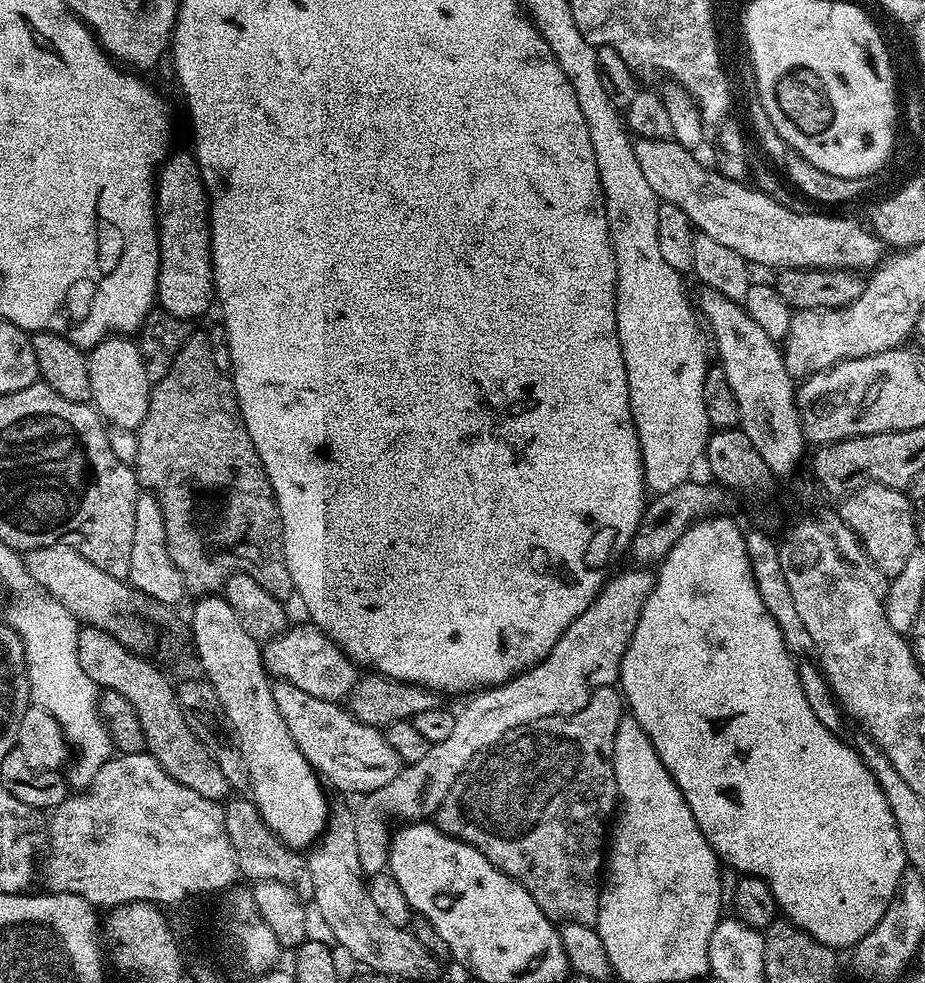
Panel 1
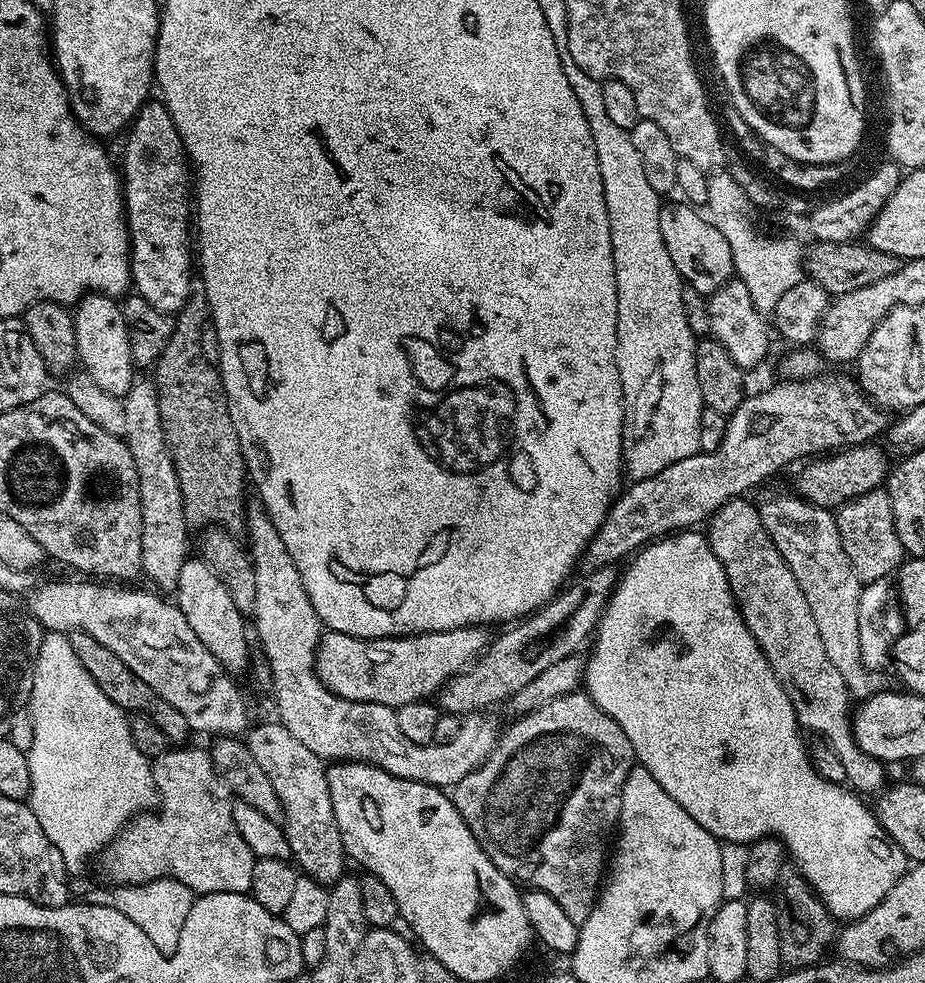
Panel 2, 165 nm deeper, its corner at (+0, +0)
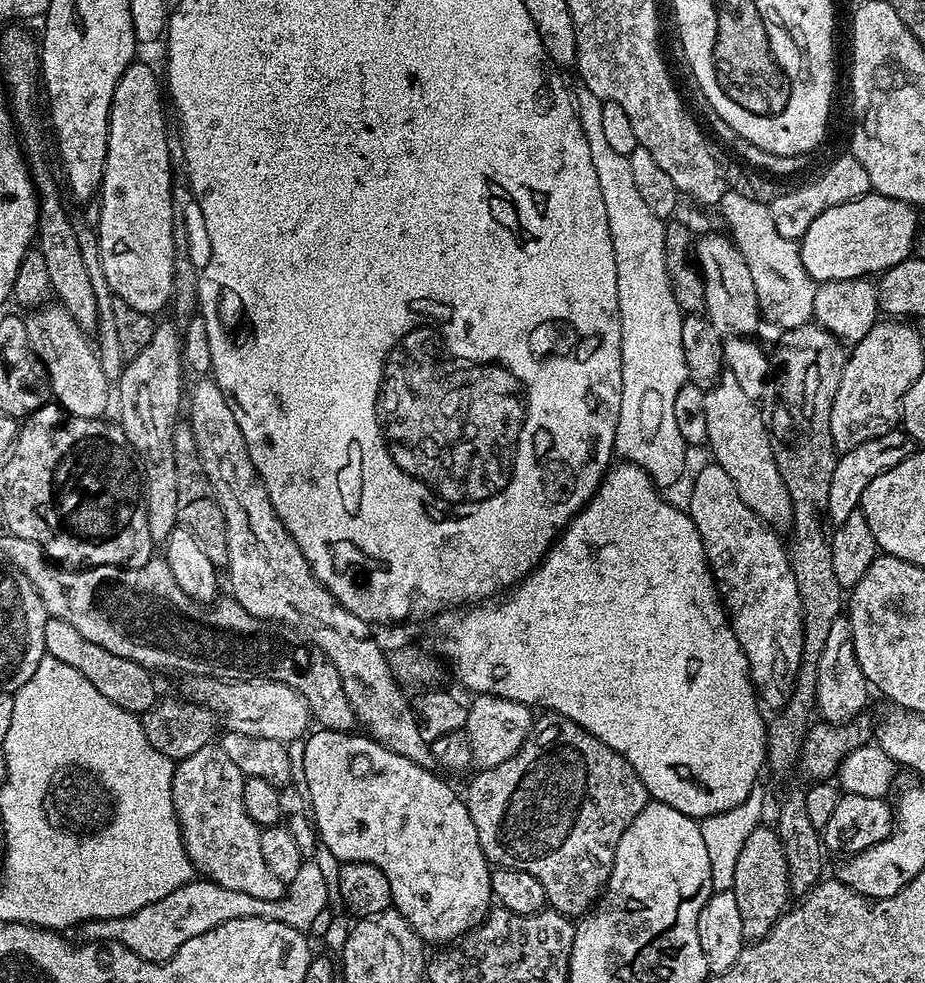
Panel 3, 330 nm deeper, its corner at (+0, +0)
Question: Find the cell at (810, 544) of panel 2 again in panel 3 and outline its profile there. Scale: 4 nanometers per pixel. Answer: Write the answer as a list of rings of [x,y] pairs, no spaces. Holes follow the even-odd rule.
[[[725,371],[718,378],[718,382],[713,388],[705,391],[706,398],[706,434],[708,435],[707,451],[712,451],[711,459],[730,478],[734,481],[734,486],[738,489],[738,494],[758,518],[773,529],[787,529],[792,523],[792,499],[786,490],[786,482],[782,482],[782,474],[778,474],[778,462],[774,462],[774,450],[770,446],[768,437],[768,421],[761,405],[750,399],[740,388],[738,381],[735,380],[734,374]]]

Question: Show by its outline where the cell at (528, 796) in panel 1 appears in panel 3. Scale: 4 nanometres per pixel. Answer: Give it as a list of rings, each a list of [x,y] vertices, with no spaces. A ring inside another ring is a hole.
[[[555,714],[541,716],[544,717],[541,720],[539,717],[535,721],[535,731],[529,736],[528,741],[514,755],[506,758],[506,762],[498,762],[498,766],[480,768],[477,771],[477,776],[468,784],[466,803],[470,822],[474,822],[474,830],[478,830],[478,842],[482,846],[489,865],[497,868],[526,870],[526,874],[531,874],[533,878],[538,878],[538,882],[542,882],[542,890],[546,890],[548,904],[553,910],[569,918],[579,918],[585,915],[592,905],[600,899],[604,886],[612,873],[614,854],[618,850],[618,838],[622,838],[626,826],[630,822],[634,822],[634,818],[638,818],[638,814],[650,803],[650,797],[642,778],[638,778],[638,774],[634,774],[634,766],[630,766],[630,762],[626,762],[626,758],[622,758],[622,754],[610,750],[610,746],[606,746],[606,742],[594,738],[594,734],[590,734],[582,726],[578,726],[573,720],[568,720],[564,716]]]

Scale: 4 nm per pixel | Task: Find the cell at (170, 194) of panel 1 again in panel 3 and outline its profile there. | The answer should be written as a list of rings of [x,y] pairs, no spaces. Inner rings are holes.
[[[133,62],[129,64],[122,74],[122,78],[118,78],[118,86],[114,90],[114,98],[110,106],[110,118],[108,119],[106,166],[104,167],[104,177],[100,183],[98,193],[98,201],[100,200],[100,224],[98,223],[98,231],[100,234],[100,249],[102,250],[102,271],[106,273],[106,282],[110,286],[113,297],[126,302],[126,306],[134,306],[134,310],[157,314],[156,312],[162,311],[163,308],[165,311],[169,307],[172,299],[172,283],[174,282],[174,234],[172,233],[172,214],[174,211],[174,205],[172,205],[172,195],[174,195],[172,170],[174,165],[168,149],[170,129],[164,125],[164,104],[166,108],[166,100],[162,95],[162,80],[161,77],[160,80],[156,77],[156,72],[150,65],[140,63]]]

